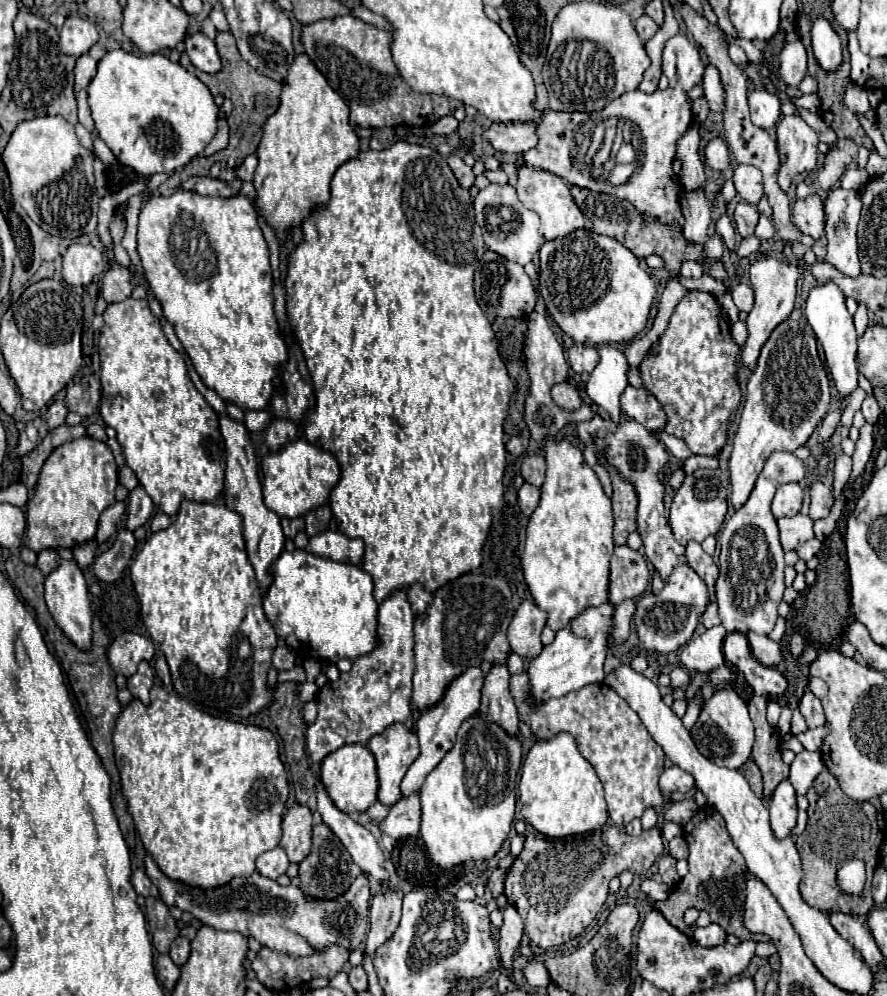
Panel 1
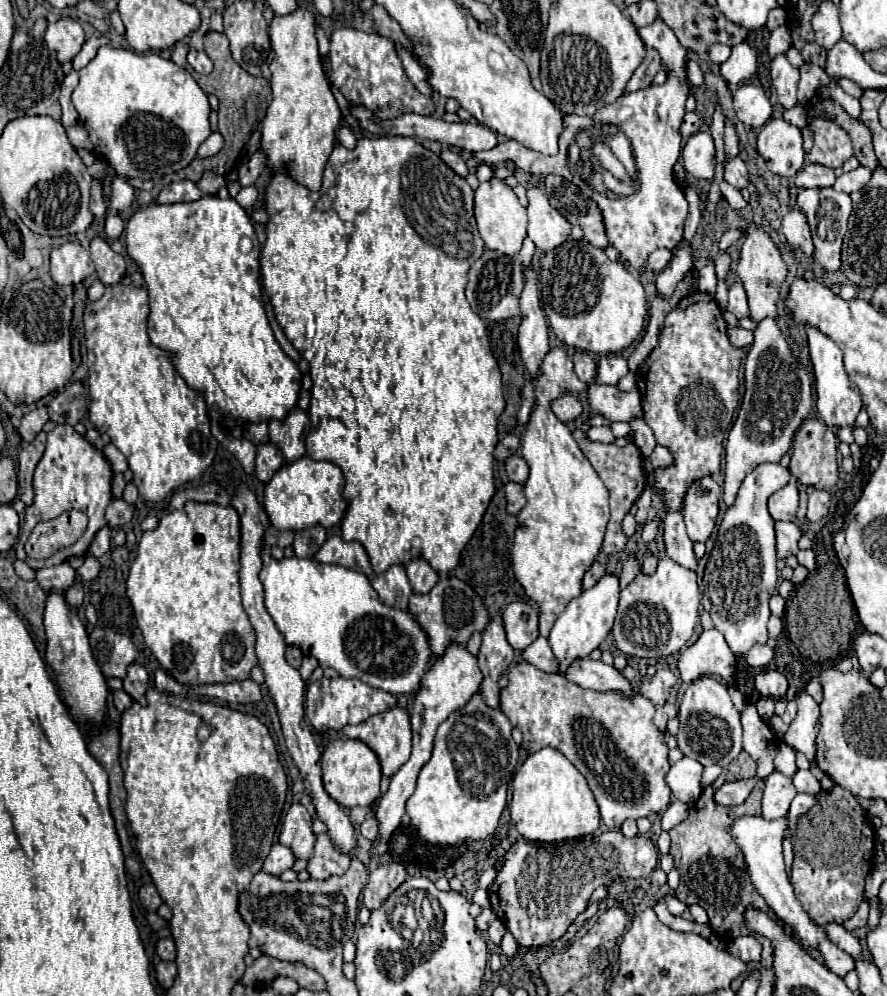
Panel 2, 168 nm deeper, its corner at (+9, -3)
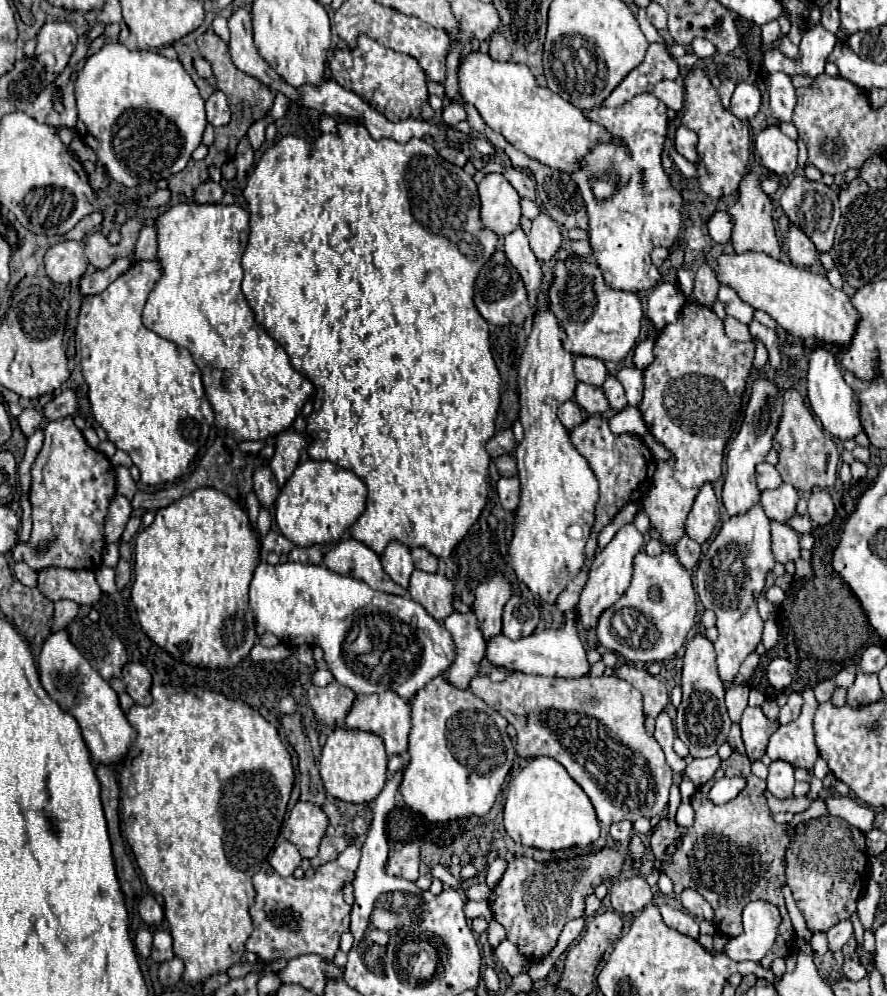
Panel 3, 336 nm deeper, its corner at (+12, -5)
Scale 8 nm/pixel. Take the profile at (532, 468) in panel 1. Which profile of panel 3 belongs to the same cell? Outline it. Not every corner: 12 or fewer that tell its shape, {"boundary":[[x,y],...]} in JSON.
{"boundary":[[511,454],[495,460],[501,476],[517,476],[517,464]]}

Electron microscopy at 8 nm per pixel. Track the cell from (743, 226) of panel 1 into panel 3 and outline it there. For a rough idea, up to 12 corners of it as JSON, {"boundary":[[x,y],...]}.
{"boundary":[[701,266],[687,302],[713,306],[719,290],[715,270]]}

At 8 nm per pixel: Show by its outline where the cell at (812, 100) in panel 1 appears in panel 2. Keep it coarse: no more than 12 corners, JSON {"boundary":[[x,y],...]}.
{"boundary":[[742,84],[734,92],[734,112],[752,130],[772,116],[762,88]]}

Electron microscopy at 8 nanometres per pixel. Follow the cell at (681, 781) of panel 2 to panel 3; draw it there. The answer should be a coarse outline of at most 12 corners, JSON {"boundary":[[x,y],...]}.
{"boundary":[[693,758],[685,774],[695,786],[711,780],[719,768],[721,758]]}

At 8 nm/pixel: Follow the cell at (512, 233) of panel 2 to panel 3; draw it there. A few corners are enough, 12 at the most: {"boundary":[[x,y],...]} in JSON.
{"boundary":[[503,174],[479,182],[483,226],[519,226],[521,198]]}

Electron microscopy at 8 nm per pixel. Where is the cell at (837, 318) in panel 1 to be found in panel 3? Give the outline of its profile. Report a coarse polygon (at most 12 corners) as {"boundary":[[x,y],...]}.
{"boundary":[[809,356],[807,392],[823,428],[839,440],[863,430],[859,400],[835,356]]}

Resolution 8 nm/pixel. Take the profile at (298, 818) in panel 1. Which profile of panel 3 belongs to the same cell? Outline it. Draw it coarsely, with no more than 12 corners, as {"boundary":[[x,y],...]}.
{"boundary":[[297,802],[283,836],[303,858],[315,858],[329,818],[311,802]]}

